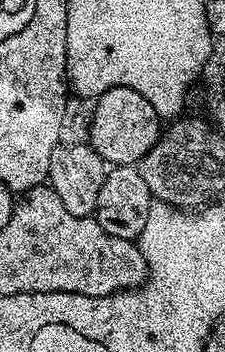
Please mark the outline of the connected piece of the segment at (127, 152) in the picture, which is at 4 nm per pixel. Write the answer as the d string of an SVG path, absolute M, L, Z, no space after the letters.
M116 86L102 93L93 101L94 117L90 120L90 147L100 154L100 158L110 166L134 166L158 141L160 120L152 102L136 90Z

